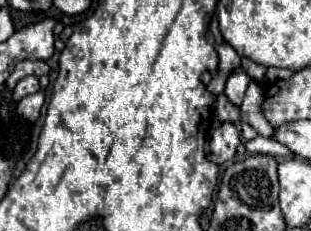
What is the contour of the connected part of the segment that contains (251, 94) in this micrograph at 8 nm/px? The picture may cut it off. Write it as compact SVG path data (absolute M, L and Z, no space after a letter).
M251 79L249 87L247 87L247 91L245 91L245 97L243 97L243 119L245 119L259 135L263 135L263 137L267 137L267 139L273 139L275 131L273 131L273 127L267 123L267 119L263 117L263 98L261 97L257 81Z

